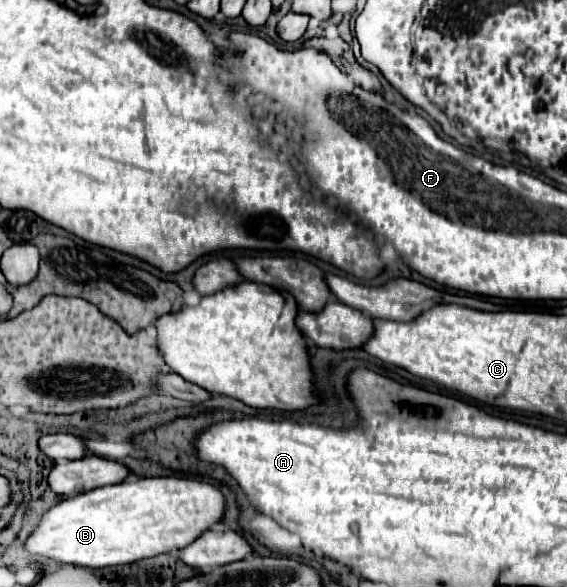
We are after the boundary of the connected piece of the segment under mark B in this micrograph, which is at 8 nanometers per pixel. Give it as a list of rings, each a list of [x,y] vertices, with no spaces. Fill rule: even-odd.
[[[137,478],[61,498],[43,512],[23,550],[63,564],[107,568],[173,552],[195,540],[223,518],[223,494],[205,482],[189,478]]]

